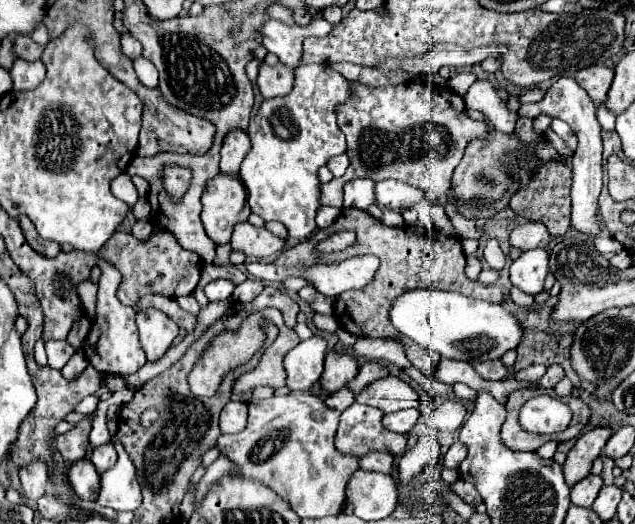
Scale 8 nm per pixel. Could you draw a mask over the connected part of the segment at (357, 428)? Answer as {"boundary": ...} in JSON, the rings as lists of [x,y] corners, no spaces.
{"boundary":[[[354,402],[340,416],[336,448],[344,454],[352,452],[358,458],[368,450],[386,450],[394,456],[402,454],[406,448],[406,436],[386,430],[382,426],[382,416],[384,412],[378,408]]]}

